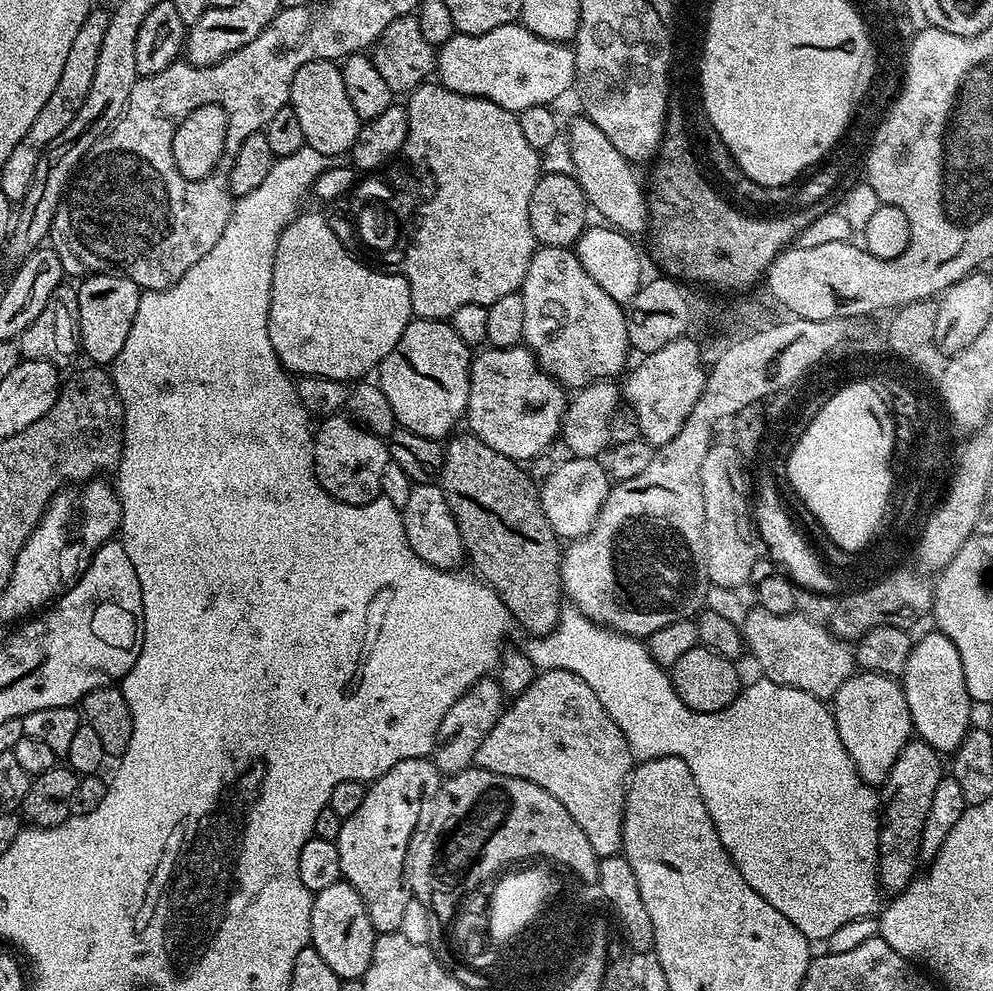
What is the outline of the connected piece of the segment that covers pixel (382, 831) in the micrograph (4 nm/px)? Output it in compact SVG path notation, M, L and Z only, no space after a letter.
M419 756L400 760L398 766L390 766L386 774L371 781L362 798L362 806L358 806L354 814L343 817L340 833L335 841L340 859L340 874L351 888L358 890L366 906L366 914L370 918L372 929L378 934L398 932L405 927L403 924L408 916L408 900L410 901L410 892L406 887L406 865L410 845L414 840L412 831L420 820L420 811L423 808L425 811L426 808L424 792L434 794L440 789L441 783L440 772L431 759Z

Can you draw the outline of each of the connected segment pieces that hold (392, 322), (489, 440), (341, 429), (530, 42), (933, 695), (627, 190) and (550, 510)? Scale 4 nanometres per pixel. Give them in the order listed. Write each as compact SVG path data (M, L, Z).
M301 211L284 227L278 238L278 250L272 271L272 297L268 307L268 333L281 364L288 369L289 373L301 376L325 376L345 382L359 381L361 378L367 377L364 376L367 372L375 373L379 369L380 364L386 358L386 354L390 354L390 350L394 350L394 346L398 346L398 338L402 338L402 330L406 330L406 326L412 319L414 317L412 315L412 303L410 302L410 286L406 282L406 278L393 276L391 272L378 272L375 268L368 267L363 259L353 255L346 244L343 244L336 237L336 232L328 225L326 217L319 216L316 212Z
M488 346L477 351L472 357L466 424L472 427L469 428L471 435L486 442L490 450L498 450L498 454L506 454L506 458L517 462L531 462L537 456L547 453L552 448L550 447L552 443L557 443L560 423L564 421L564 411L568 408L569 399L569 393L564 385L548 375L536 363L536 356L528 347L493 348Z
M348 414L323 417L321 424L324 425L315 429L312 441L312 469L322 490L343 504L369 504L371 500L377 499L382 486L382 470L386 470L390 462L385 437L375 436L369 428L357 424Z
M519 22L477 36L456 32L439 46L434 72L444 87L489 100L517 114L530 106L551 105L576 83L573 49L559 40L542 38Z
M938 630L931 631L921 640L917 639L913 643L902 677L902 687L906 694L906 706L910 706L910 718L915 735L930 746L934 746L936 752L951 754L956 751L962 738L966 738L969 728L973 727L974 701L966 690L966 674L962 674L962 658L958 658L958 650L954 650L954 642L950 642L950 638L946 638Z
M578 116L569 128L566 128L566 139L572 169L577 182L582 186L584 197L588 200L591 211L601 216L601 221L611 227L619 228L626 236L640 238L650 228L650 213L645 185L636 177L634 164L618 152L617 147L598 126L594 126L591 119Z
M572 456L568 461L559 461L538 488L546 522L550 522L556 535L565 541L580 540L600 519L600 511L608 497L609 487L608 475L599 459Z

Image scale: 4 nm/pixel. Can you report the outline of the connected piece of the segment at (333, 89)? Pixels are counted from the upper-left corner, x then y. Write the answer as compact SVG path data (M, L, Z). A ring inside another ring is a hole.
M315 60L306 62L306 66L298 66L294 82L290 82L288 103L294 110L294 115L300 119L307 147L327 156L344 156L351 153L362 122L358 114L354 114L354 105L346 95L346 85L342 83L339 63Z

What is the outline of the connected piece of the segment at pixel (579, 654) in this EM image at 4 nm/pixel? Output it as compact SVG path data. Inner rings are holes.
M568 606L560 613L560 622L556 625L555 630L545 636L538 636L527 641L526 651L528 657L532 659L537 669L547 670L550 668L561 668L570 670L598 694L598 702L606 706L610 718L622 730L622 734L628 739L628 747L640 760L653 760L663 756L673 756L682 758L686 766L694 774L694 782L706 802L706 810L714 822L714 830L718 830L718 838L722 838L722 846L730 854L734 866L738 866L738 874L778 910L798 930L809 942L824 940L827 936L835 934L839 928L844 928L847 924L852 924L855 920L864 920L867 916L875 917L878 909L881 907L882 889L880 887L880 876L878 875L878 834L880 833L880 814L882 811L882 800L878 795L877 789L868 784L859 774L856 773L854 762L850 754L846 754L846 746L842 746L842 738L838 738L836 729L836 719L832 716L831 707L825 701L818 699L814 694L806 694L806 690L794 690L790 686L775 684L763 678L757 678L752 685L741 687L734 702L717 712L695 712L678 698L678 694L672 685L671 675L654 658L648 653L648 645L643 639L635 636L626 636L622 632L613 632L611 628L601 628L600 625L594 624L590 618L586 618L578 609Z

